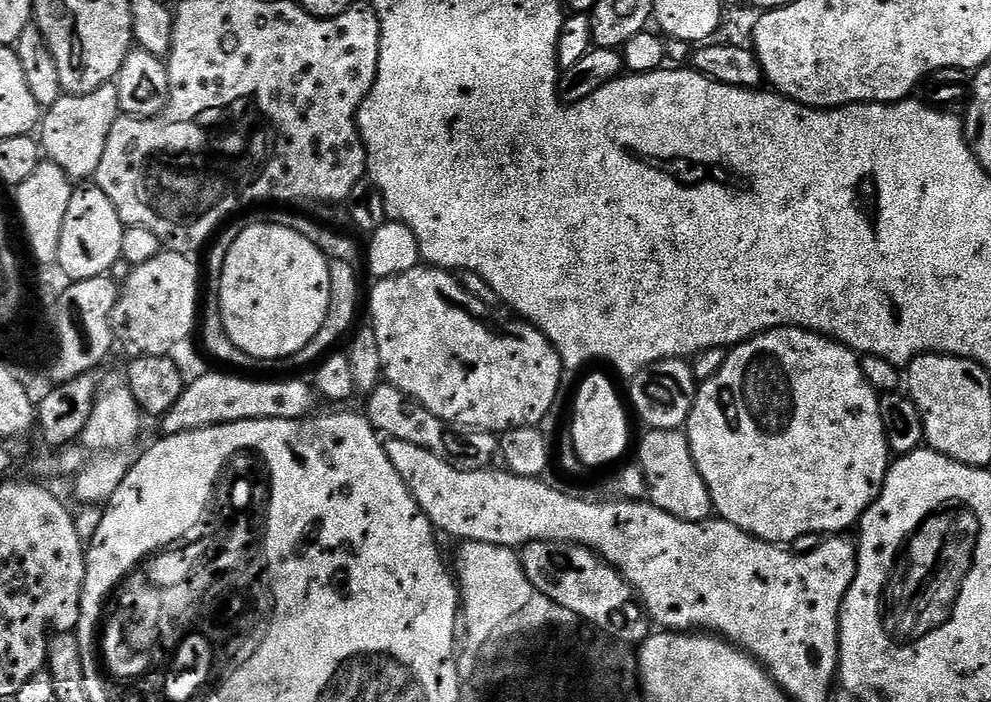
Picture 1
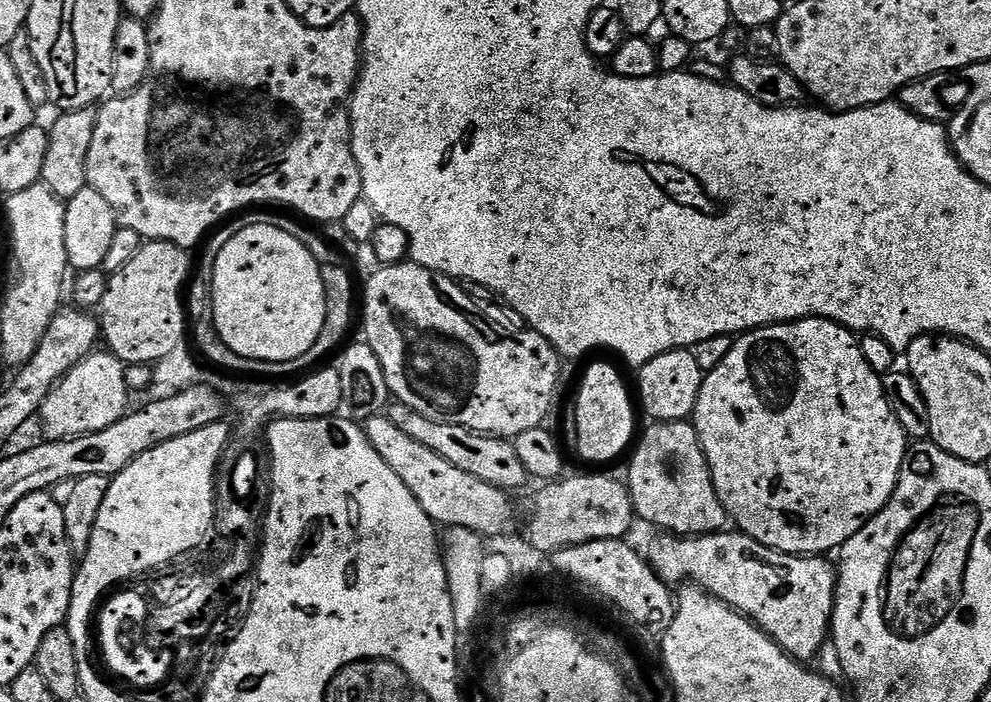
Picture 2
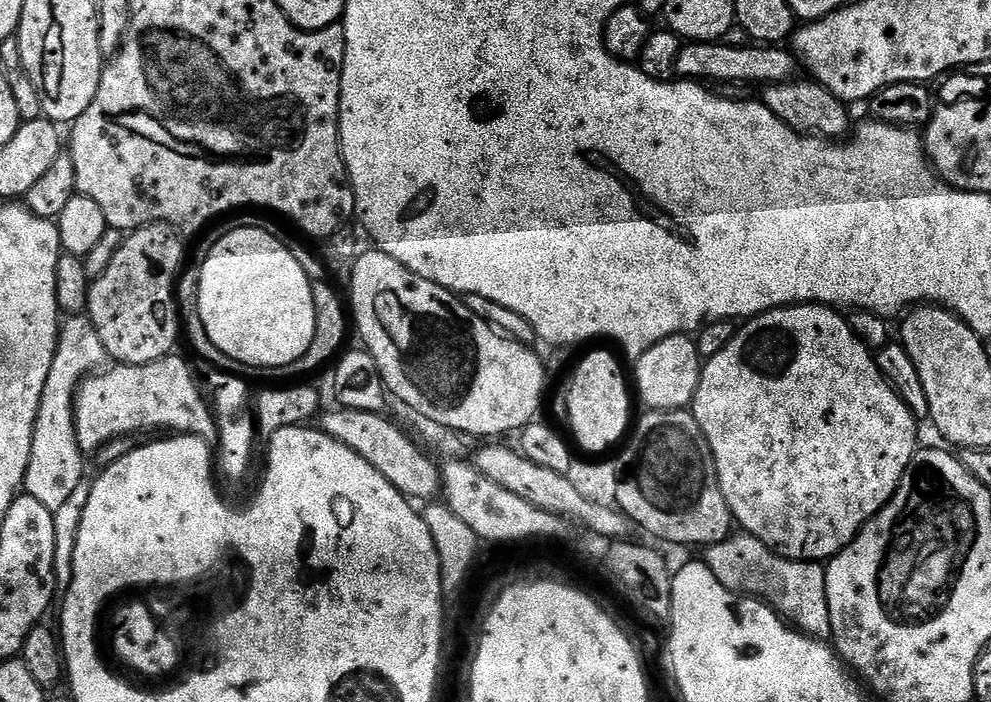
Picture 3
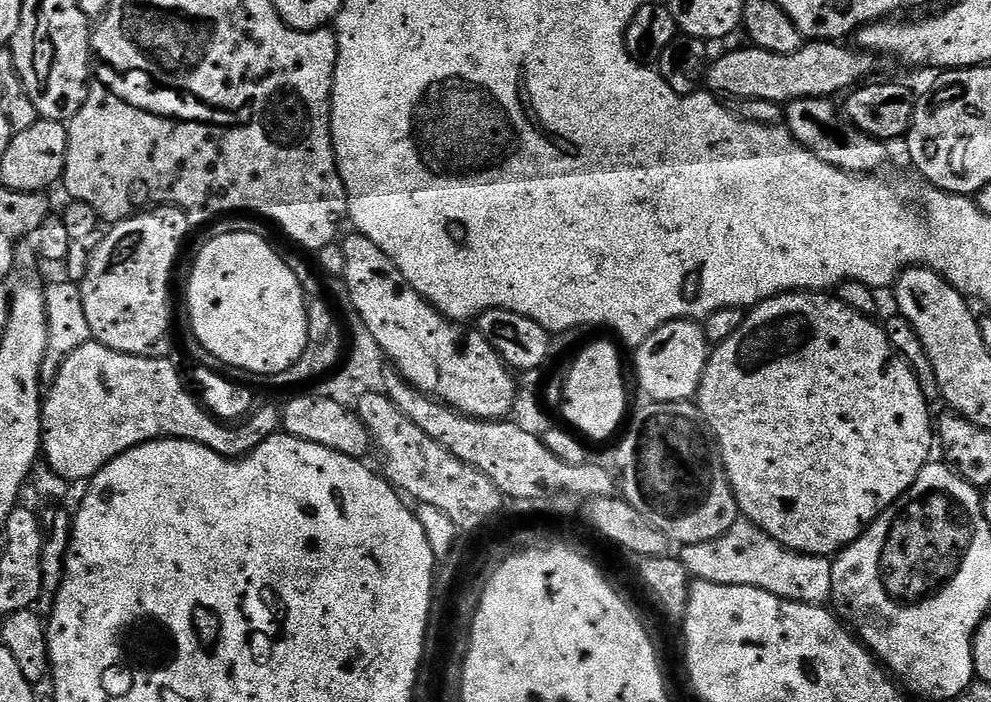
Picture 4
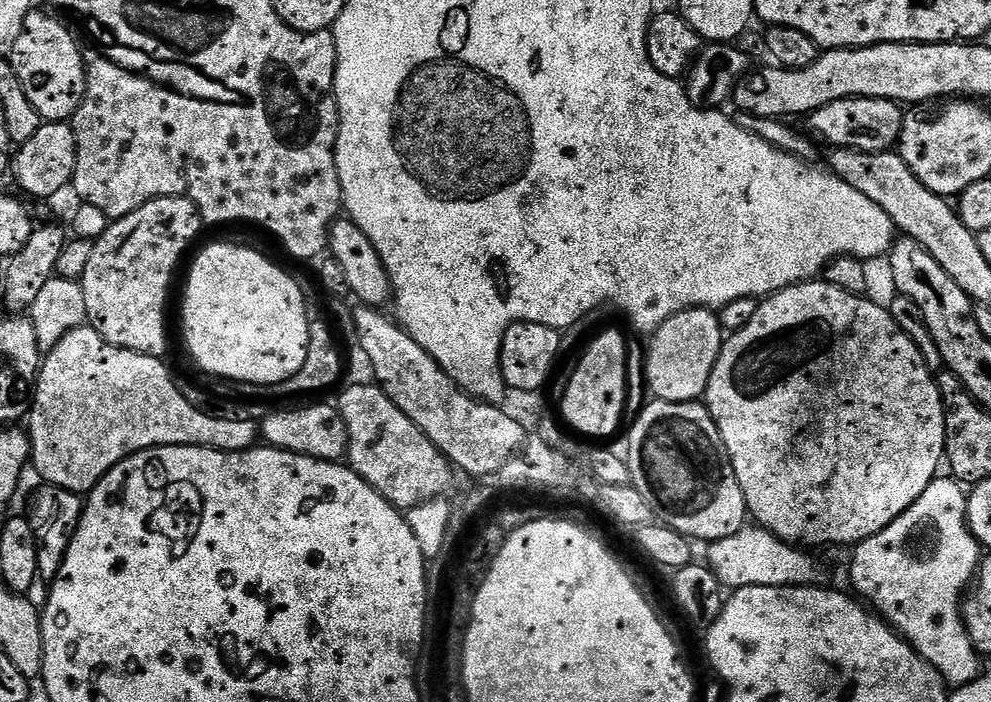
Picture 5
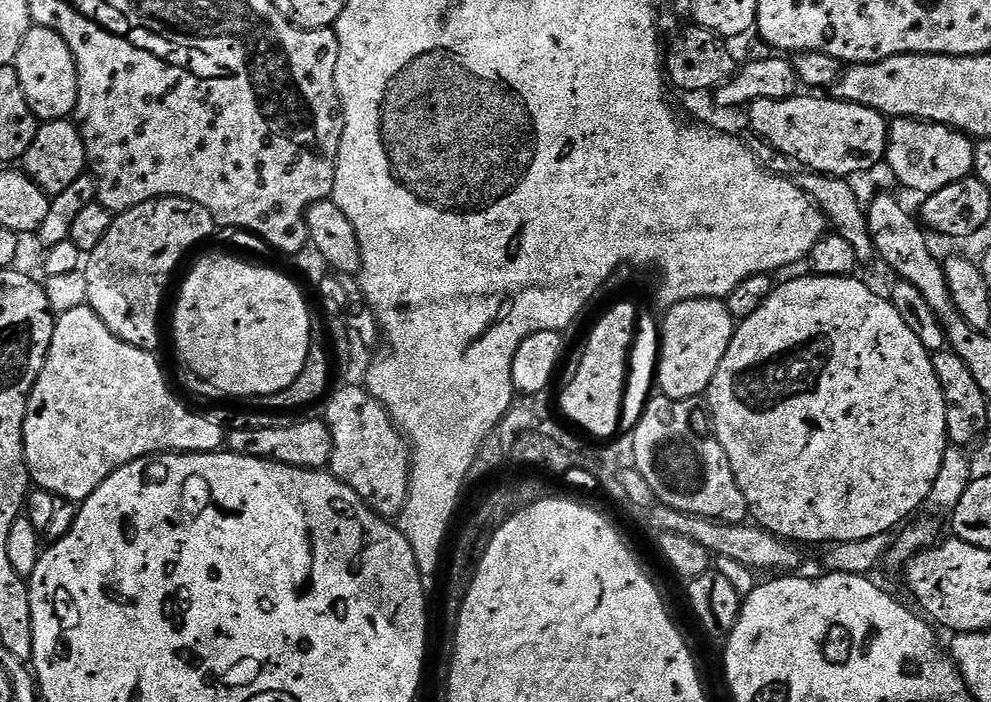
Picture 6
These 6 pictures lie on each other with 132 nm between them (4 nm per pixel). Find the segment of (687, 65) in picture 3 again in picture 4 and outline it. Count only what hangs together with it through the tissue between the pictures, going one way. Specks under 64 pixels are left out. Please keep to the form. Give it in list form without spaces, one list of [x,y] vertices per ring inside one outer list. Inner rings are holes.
[[[817,40],[805,43],[794,54],[774,54],[755,46],[724,52],[716,61],[713,59],[707,65],[702,80],[703,83],[704,80],[708,83],[706,88],[709,93],[719,94],[721,97],[728,96],[727,98],[738,100],[762,98],[781,106],[802,98],[836,98],[839,97],[839,92],[847,93],[861,82],[867,81],[872,72],[873,57],[869,53],[855,47],[843,48],[844,46],[840,42]]]

